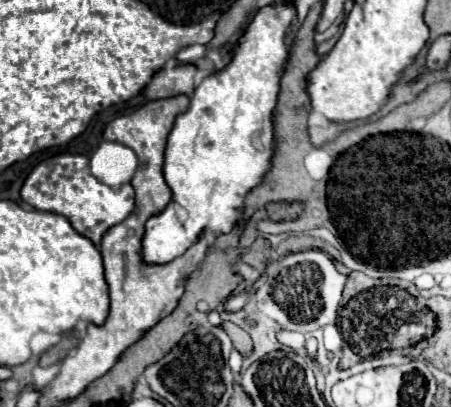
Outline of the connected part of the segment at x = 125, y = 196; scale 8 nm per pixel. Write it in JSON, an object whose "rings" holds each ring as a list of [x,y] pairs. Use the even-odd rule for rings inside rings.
{"rings":[[[54,155],[50,159],[40,161],[30,175],[26,177],[20,197],[24,203],[32,205],[38,211],[50,211],[66,217],[70,225],[84,237],[88,237],[96,247],[100,245],[102,235],[112,227],[124,221],[128,213],[134,209],[134,189],[130,183],[122,185],[120,191],[112,191],[108,185],[100,183],[90,173],[90,161],[84,155]]]}

